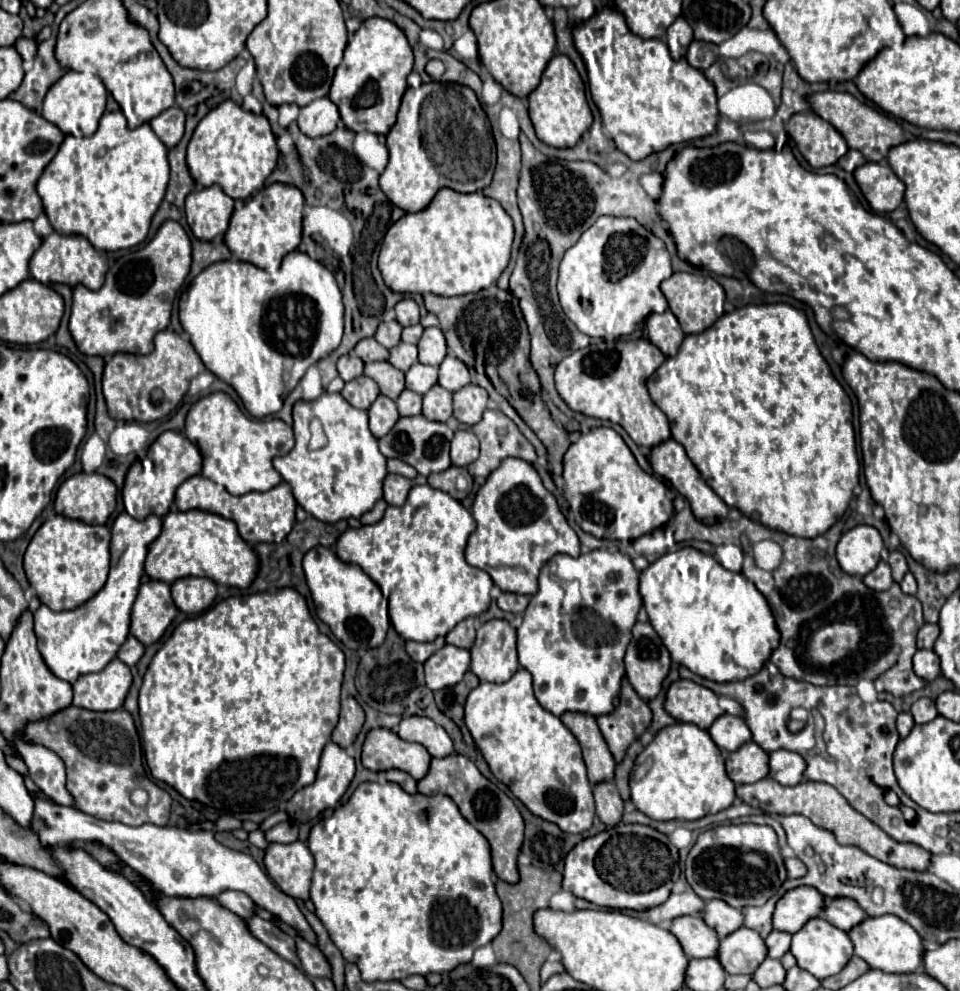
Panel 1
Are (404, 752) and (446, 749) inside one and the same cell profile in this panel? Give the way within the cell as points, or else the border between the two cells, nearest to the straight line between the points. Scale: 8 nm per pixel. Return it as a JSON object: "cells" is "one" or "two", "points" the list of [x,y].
{"cells":"two","points":[[395,730],[397,734],[402,739],[404,739],[404,741],[420,743],[420,745],[423,745],[433,758]]}

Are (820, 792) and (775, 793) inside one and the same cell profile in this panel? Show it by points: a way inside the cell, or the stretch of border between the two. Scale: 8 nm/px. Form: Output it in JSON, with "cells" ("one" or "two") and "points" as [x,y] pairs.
{"cells":"one","points":[[805,796],[795,807]]}

